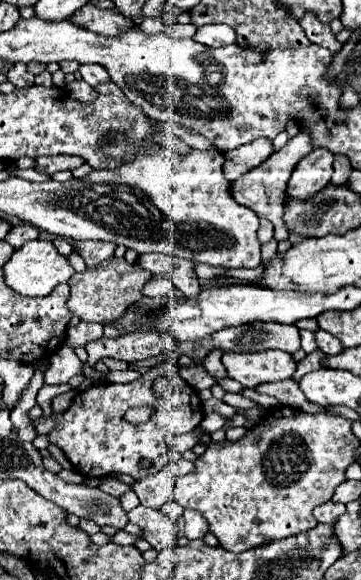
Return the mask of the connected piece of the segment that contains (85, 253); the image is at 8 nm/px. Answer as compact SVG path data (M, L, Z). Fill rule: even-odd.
M87 240L87 242L75 242L75 250L81 254L87 266L97 266L99 262L113 256L115 244L111 242L99 242L99 240Z

